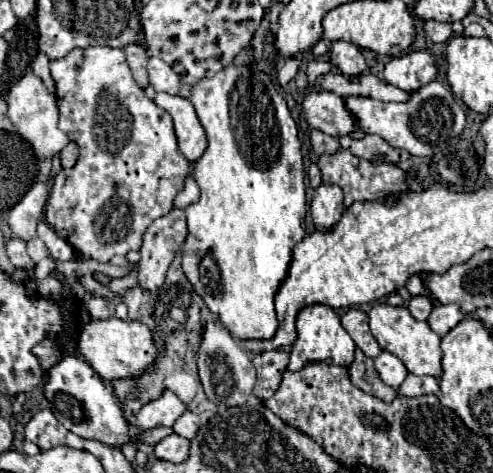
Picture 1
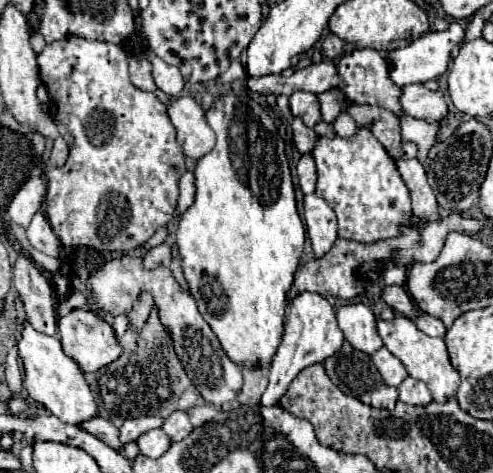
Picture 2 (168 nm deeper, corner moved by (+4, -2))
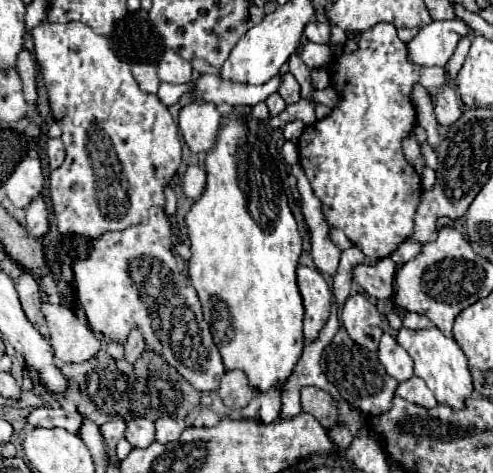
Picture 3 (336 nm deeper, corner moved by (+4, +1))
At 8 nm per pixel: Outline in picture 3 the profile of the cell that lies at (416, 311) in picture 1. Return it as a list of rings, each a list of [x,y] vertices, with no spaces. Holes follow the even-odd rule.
[[[390,257],[380,259],[380,263],[376,265],[356,265],[352,273],[354,273],[354,281],[358,281],[370,297],[378,301],[392,299],[396,263]]]

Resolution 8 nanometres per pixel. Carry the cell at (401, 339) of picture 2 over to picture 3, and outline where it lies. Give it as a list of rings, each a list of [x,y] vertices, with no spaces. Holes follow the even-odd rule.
[[[402,327],[396,333],[396,341],[412,357],[412,361],[414,361],[414,375],[422,377],[426,381],[426,385],[434,393],[436,401],[438,403],[446,403],[452,409],[462,409],[464,407],[464,399],[470,397],[474,387],[472,387],[472,377],[470,377],[470,371],[468,371],[466,355],[462,353],[460,345],[452,337],[446,337],[436,327],[432,327],[432,329],[418,329],[418,331]]]

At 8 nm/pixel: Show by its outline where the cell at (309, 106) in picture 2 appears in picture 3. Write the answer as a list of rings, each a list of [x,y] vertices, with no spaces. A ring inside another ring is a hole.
[[[292,73],[282,75],[282,85],[280,85],[280,91],[278,91],[278,93],[282,95],[282,99],[284,99],[286,103],[298,103],[298,101],[300,101],[300,85],[298,85],[298,81],[294,79]]]

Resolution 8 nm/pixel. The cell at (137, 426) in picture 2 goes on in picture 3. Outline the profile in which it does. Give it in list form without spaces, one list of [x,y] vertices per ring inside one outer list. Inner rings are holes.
[[[118,419],[118,421],[108,421],[100,427],[102,435],[104,435],[104,441],[108,445],[108,449],[114,449],[116,443],[124,437],[124,431],[126,431],[126,421]]]

